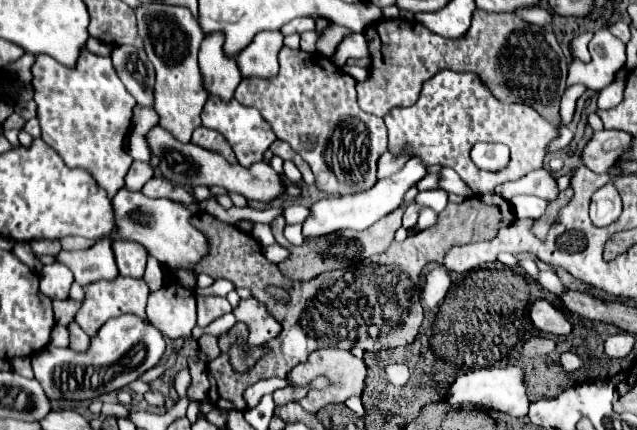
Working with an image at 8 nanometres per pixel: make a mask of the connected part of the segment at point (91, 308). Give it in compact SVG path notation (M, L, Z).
M115 278L115 280L99 280L89 286L85 286L85 300L81 304L81 310L77 312L75 322L89 334L95 336L95 332L109 320L127 312L133 312L141 318L145 318L145 306L147 306L147 296L149 296L149 286L145 280L137 278Z

